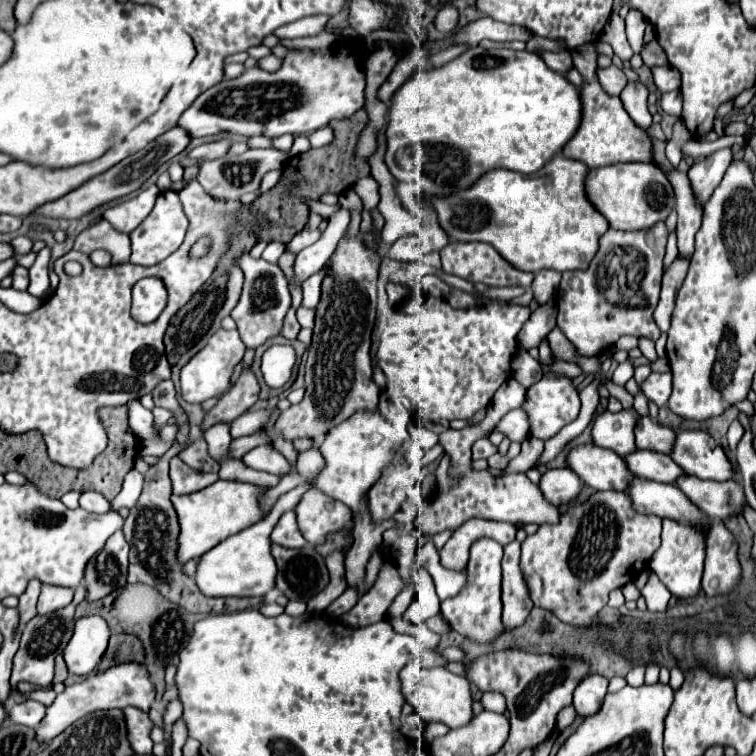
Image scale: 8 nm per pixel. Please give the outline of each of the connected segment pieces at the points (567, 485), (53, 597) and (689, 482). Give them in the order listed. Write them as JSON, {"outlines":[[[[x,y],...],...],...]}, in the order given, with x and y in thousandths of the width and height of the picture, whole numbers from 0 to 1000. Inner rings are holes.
{"outlines":[[[[731,619],[718,627],[713,646],[726,664],[745,669],[745,667],[758,664],[769,653],[771,640],[766,630],[755,624],[755,619]]],[[[57,772],[54,788],[49,796],[49,810],[52,812],[65,812],[73,810],[83,802],[89,802],[97,794],[97,780],[94,778],[78,778],[67,772]]],[[[901,630],[896,643],[943,688],[962,688],[967,680],[978,680],[985,669],[983,643],[972,635],[943,638],[919,630]]]]}

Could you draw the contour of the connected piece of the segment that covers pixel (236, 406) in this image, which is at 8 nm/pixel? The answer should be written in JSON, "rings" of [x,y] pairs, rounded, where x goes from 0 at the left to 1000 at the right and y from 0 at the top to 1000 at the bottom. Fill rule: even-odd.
{"rings":[[[329,487],[316,497],[313,508],[303,516],[303,521],[298,521],[290,529],[290,534],[276,542],[276,548],[269,558],[269,566],[282,563],[284,558],[306,561],[311,553],[316,553],[321,545],[327,545],[340,532],[340,524],[343,524],[343,508]]]}

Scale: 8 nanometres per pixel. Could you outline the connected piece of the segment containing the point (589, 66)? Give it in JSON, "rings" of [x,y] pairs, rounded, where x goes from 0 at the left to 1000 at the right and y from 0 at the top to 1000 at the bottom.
{"rings":[[[771,58],[755,66],[758,87],[771,98],[774,111],[769,114],[771,130],[771,161],[755,188],[745,196],[745,206],[766,212],[779,222],[795,222],[821,214],[864,214],[864,188],[851,169],[845,169],[835,153],[827,148],[821,132],[816,127],[806,127],[798,122],[795,111],[787,103],[790,90],[790,66],[787,58]]]}

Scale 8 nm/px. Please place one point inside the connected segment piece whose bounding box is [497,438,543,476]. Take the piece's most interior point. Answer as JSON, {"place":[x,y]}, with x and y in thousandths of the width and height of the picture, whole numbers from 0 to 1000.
{"place":[704,593]}

